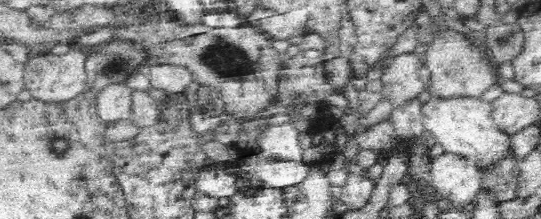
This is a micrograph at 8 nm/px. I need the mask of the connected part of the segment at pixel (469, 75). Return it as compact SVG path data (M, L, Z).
M447 28L434 36L423 56L430 70L430 97L433 99L479 99L496 83L494 73L481 61L479 50L463 33Z

